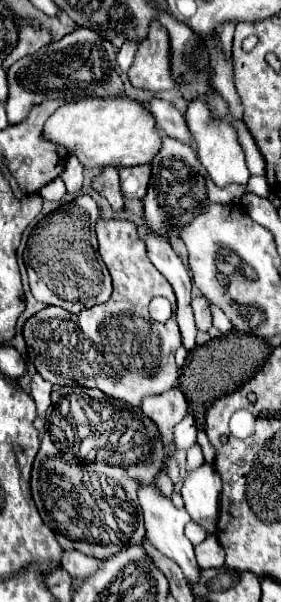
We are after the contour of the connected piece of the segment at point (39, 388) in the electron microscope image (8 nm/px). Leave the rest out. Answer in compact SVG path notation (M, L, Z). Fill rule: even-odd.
M34 374L34 378L32 378L32 398L36 400L38 416L44 414L48 410L48 406L52 404L50 394L52 394L52 384L46 382L40 374Z

